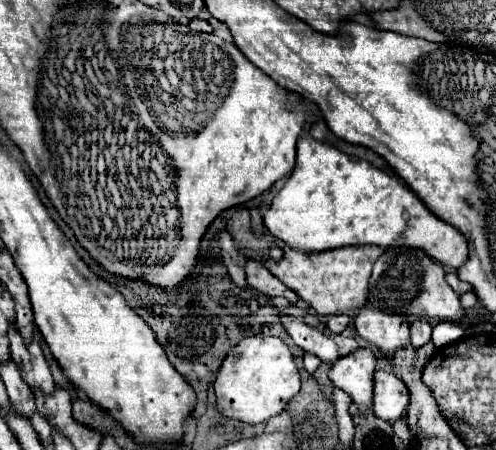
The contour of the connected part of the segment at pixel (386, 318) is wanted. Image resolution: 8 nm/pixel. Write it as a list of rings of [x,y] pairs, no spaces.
[[[363,308],[353,324],[357,334],[377,346],[387,360],[393,360],[393,354],[409,344],[409,322],[405,316]]]

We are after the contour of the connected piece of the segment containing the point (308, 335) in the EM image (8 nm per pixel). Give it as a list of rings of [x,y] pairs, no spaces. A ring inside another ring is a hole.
[[[281,316],[281,322],[283,322],[285,330],[289,332],[289,336],[293,338],[293,342],[299,348],[303,348],[305,352],[315,354],[321,362],[335,364],[341,358],[335,342],[329,336],[325,336],[323,332],[319,332],[317,328],[311,328],[311,326],[307,326],[291,316]]]

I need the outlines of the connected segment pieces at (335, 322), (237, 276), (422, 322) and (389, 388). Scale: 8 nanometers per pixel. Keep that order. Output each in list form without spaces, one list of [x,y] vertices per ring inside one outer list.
[[[337,314],[337,316],[329,316],[327,318],[327,328],[333,334],[341,334],[347,326],[349,326],[349,316],[347,314]]]
[[[221,230],[219,232],[219,248],[221,248],[221,258],[229,270],[229,276],[233,278],[233,282],[237,282],[239,288],[247,288],[253,296],[261,296],[259,292],[251,290],[247,284],[245,284],[245,270],[243,270],[243,262],[245,262],[245,256],[239,252],[239,248],[235,246],[235,242],[231,240],[231,236]]]
[[[419,318],[411,322],[411,344],[413,348],[421,348],[431,340],[431,326],[429,320]]]
[[[377,370],[375,372],[375,388],[373,388],[373,412],[381,420],[395,424],[407,414],[409,408],[409,390],[401,378],[393,372]]]

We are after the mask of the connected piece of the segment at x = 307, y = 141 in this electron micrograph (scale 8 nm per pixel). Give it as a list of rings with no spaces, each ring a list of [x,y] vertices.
[[[311,136],[299,138],[295,168],[273,198],[263,224],[271,236],[299,252],[323,252],[351,244],[415,246],[443,266],[459,268],[467,262],[465,236],[423,206],[405,184],[373,164],[355,160]]]

